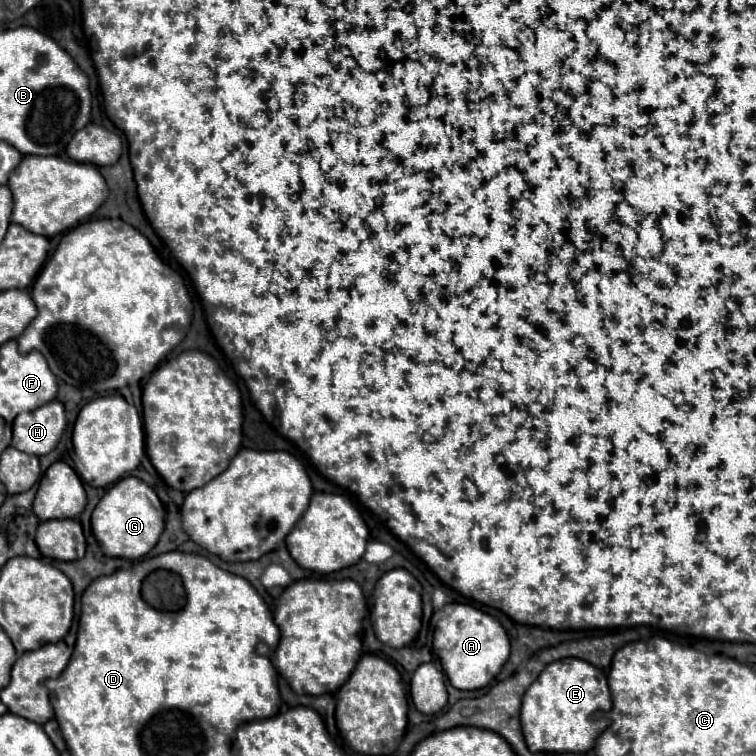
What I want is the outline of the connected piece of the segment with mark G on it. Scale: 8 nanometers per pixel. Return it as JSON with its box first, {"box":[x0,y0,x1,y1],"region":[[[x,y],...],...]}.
{"box":[92,476,165,560],"region":[[[128,476],[118,480],[98,502],[92,512],[92,532],[102,546],[102,552],[112,558],[136,560],[148,554],[165,528],[165,507],[146,482]]]}

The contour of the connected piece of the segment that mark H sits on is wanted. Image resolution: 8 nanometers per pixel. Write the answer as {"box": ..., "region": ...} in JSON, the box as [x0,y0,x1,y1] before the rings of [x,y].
{"box":[11,400,66,456],"region":[[[52,400],[32,412],[20,414],[14,420],[11,446],[34,456],[52,452],[66,428],[64,404]]]}

